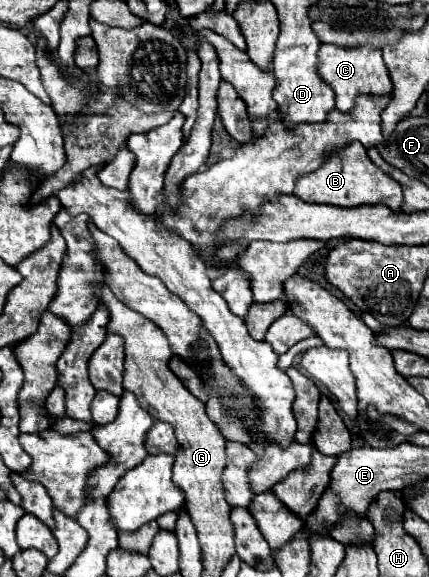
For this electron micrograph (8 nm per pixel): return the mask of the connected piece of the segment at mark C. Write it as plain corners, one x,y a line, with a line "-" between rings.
324,43
320,47
320,77
334,89
336,93
336,107
340,111
350,111
354,107
354,101
362,93
370,95
386,95
392,91
392,81
388,75
388,69
382,59
382,49
374,49
372,45
364,45
358,49
342,49
338,45

